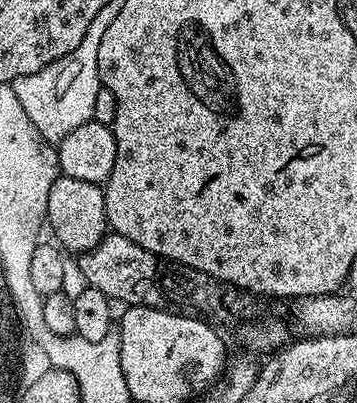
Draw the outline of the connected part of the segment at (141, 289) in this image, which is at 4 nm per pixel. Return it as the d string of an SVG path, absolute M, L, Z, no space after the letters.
M111 232L108 233L106 238L103 238L96 244L94 248L91 250L88 250L86 254L80 254L78 255L77 262L79 262L79 270L81 273L83 273L83 282L86 283L86 285L92 286L93 288L97 288L97 292L105 292L105 296L107 298L110 298L112 303L119 304L119 302L123 302L122 305L124 307L129 306L154 306L158 307L160 305L159 301L164 301L165 295L161 289L160 283L157 281L157 274L155 278L155 262L157 263L156 255L153 255L148 252L145 248L141 248L141 244L133 244L133 240L129 240L125 236L121 236L120 234Z

